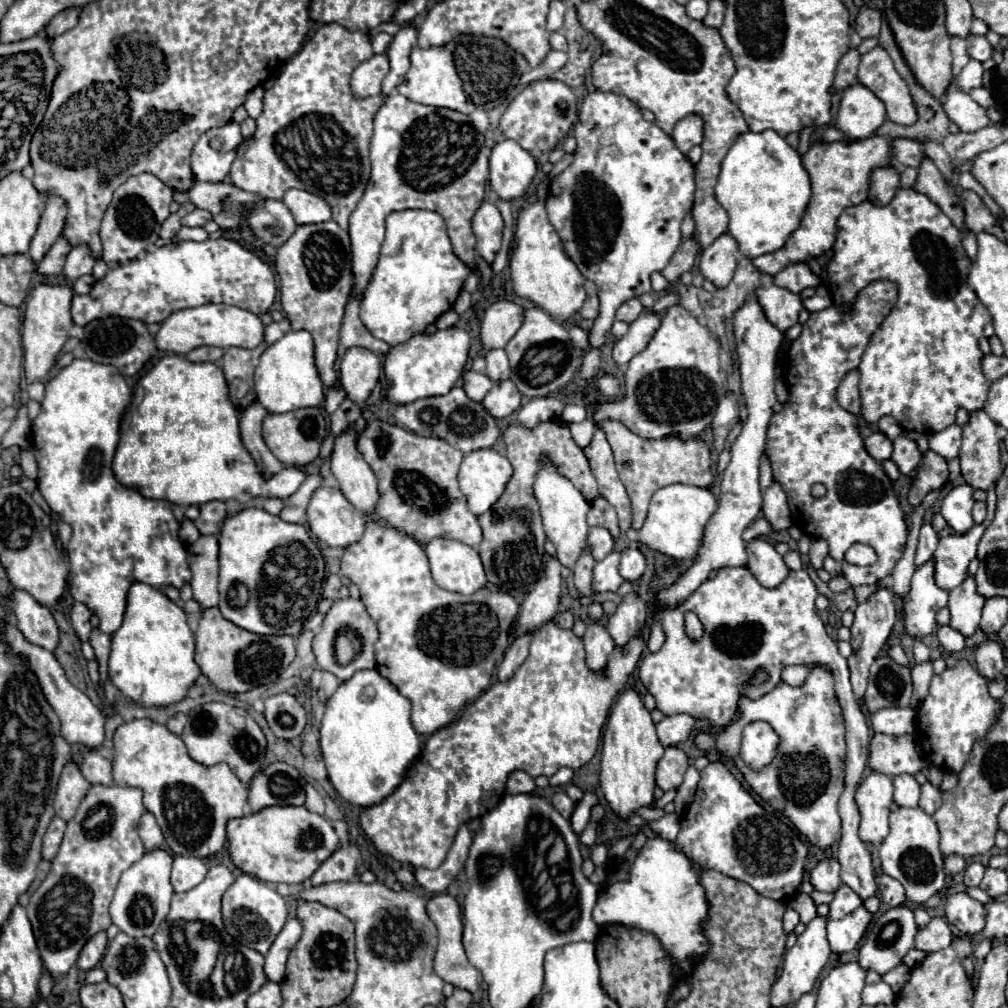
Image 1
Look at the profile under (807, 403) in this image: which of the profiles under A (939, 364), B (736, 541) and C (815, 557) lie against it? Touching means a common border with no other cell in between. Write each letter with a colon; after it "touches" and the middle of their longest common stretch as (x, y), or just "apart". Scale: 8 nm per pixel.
A: touches (884, 318)
B: touches (766, 432)
C: touches (826, 542)

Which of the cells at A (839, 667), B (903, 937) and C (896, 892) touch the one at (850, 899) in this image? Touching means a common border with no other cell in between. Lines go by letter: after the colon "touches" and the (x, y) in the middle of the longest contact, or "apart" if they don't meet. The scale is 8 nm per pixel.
A: touches (853, 890)
B: apart
C: apart

